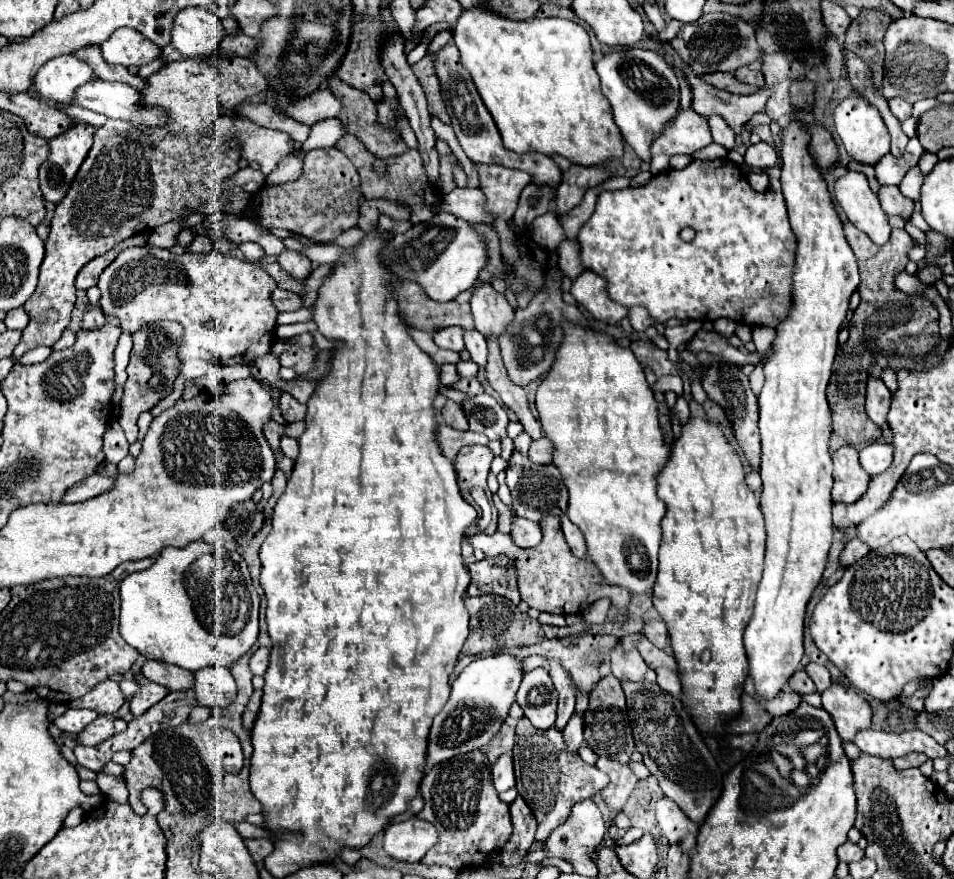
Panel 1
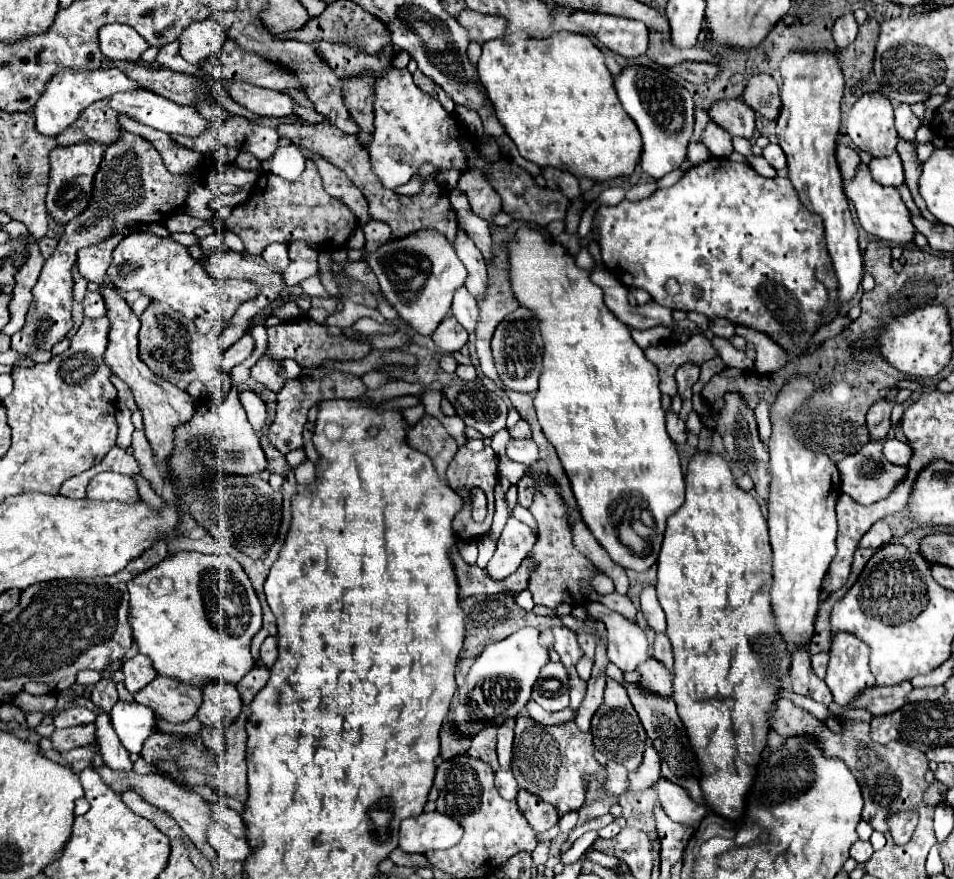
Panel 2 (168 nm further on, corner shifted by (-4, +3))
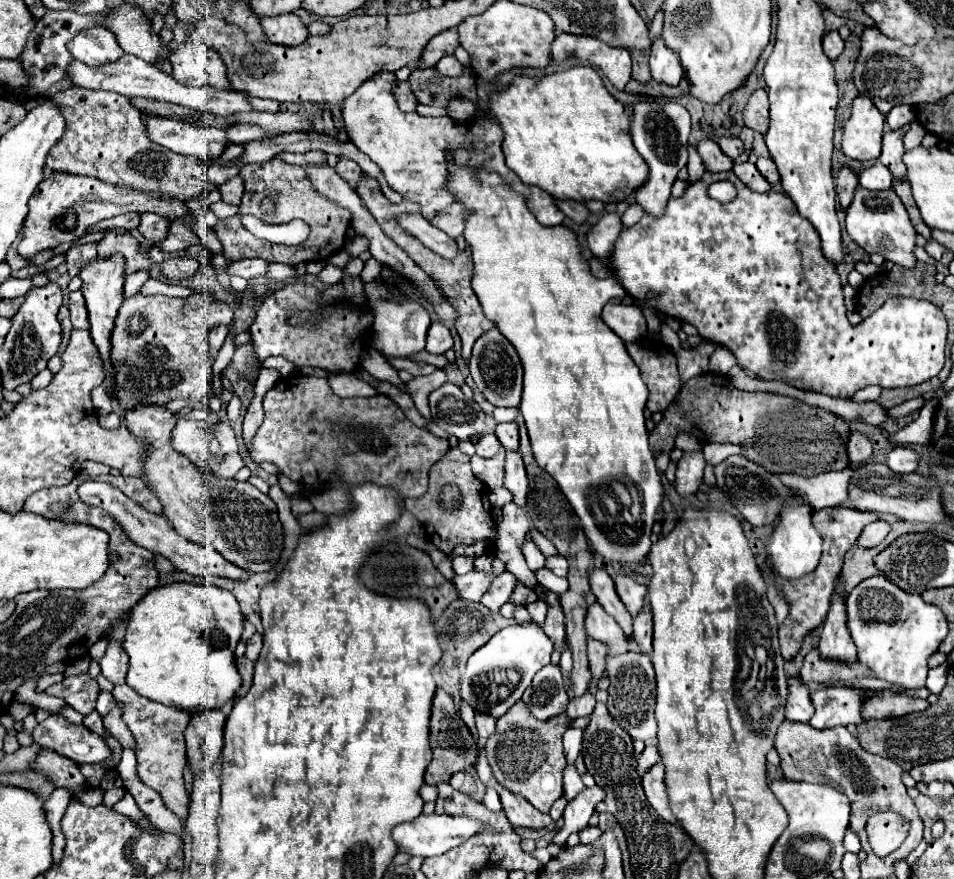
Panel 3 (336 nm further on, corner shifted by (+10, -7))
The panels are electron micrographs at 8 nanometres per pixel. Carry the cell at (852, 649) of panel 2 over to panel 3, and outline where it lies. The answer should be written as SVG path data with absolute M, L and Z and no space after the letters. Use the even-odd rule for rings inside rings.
M838 575L834 595L830 597L830 611L824 619L818 649L826 659L856 661L856 645L852 643L846 625L846 595L844 595L842 575Z

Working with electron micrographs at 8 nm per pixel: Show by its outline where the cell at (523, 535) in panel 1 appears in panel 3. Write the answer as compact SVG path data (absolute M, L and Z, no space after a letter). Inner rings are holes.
M470 571L466 575L456 575L452 579L458 595L466 601L480 601L482 595L486 593L486 589L490 587L490 581L494 579L494 575L484 575L480 571Z

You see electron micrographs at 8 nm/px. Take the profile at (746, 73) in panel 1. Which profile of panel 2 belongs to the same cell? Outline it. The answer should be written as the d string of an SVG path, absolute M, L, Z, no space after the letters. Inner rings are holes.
M760 73L750 77L742 97L756 113L768 119L776 119L780 113L780 91L770 75Z

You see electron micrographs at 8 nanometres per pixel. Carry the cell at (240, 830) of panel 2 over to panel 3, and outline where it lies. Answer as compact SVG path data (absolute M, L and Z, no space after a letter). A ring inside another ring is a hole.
M126 683L116 685L112 691L114 699L122 703L124 709L124 723L134 735L136 741L136 775L138 779L156 789L166 803L170 811L174 811L178 817L188 817L188 795L184 789L184 777L182 771L186 767L186 747L184 747L184 729L190 723L190 715L186 711L180 711L176 707L166 707L162 703L150 701L146 697L140 697L132 687Z

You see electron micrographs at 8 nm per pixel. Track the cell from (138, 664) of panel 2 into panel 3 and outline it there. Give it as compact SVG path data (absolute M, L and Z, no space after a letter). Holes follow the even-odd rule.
M110 639L108 649L104 653L104 657L100 659L100 667L106 679L110 679L114 685L116 683L124 683L126 681L126 671L128 671L128 655L122 647L120 641Z

